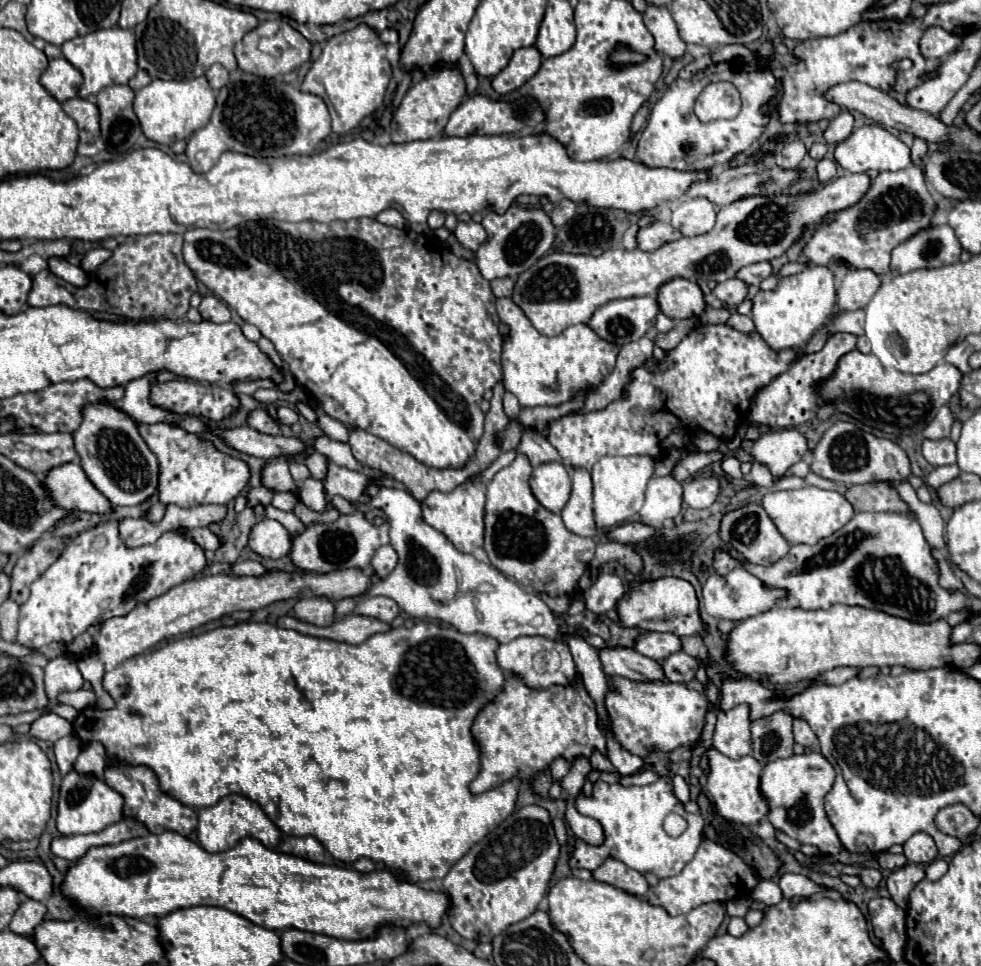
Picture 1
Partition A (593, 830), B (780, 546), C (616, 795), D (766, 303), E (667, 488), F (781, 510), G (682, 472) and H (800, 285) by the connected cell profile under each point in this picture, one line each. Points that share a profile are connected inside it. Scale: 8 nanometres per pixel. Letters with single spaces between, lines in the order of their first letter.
A
B
C
D H
E
F
G

